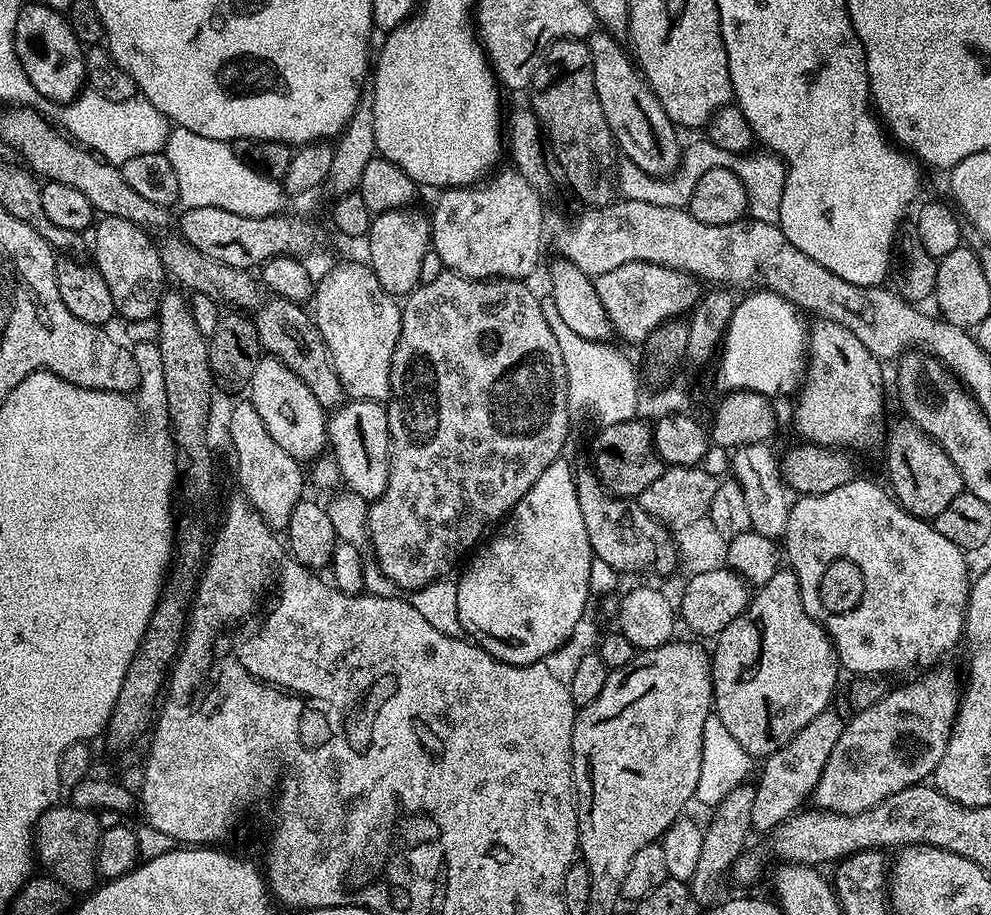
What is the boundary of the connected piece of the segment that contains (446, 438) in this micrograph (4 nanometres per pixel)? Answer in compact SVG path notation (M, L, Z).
M446 270L438 278L434 278L434 282L417 286L403 301L400 337L392 355L390 370L392 394L386 404L388 433L392 443L392 451L388 457L388 485L377 500L369 503L367 513L370 549L376 555L376 564L380 567L377 568L379 575L394 582L397 589L425 588L427 584L445 579L449 575L448 571L477 547L476 539L491 524L499 525L511 513L514 505L526 494L526 490L530 490L530 486L538 482L539 476L546 471L546 466L561 459L563 452L560 451L568 440L568 412L570 413L566 366L562 362L562 350L558 350L558 338L554 338L554 330L550 330L546 314L542 314L541 297L536 297L528 286L522 280L471 280L459 276L457 272Z

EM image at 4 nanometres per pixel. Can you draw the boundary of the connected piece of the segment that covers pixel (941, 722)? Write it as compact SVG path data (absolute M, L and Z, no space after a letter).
M944 667L925 671L904 682L909 684L901 688L893 687L880 701L855 713L851 717L853 720L845 723L838 742L834 742L834 750L830 750L830 758L826 758L826 770L822 770L822 778L818 778L814 801L819 811L836 812L839 816L862 814L898 794L898 790L925 783L935 773L938 762L942 762L942 754L946 754L946 742L952 733L962 695L961 681L956 681L955 674Z

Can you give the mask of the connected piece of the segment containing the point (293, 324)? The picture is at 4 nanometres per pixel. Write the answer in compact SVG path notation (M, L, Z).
M272 298L269 301L269 304L267 301L254 316L261 349L267 355L278 358L283 364L290 366L290 370L294 370L294 374L298 374L298 378L302 378L306 386L310 386L314 398L318 398L324 409L332 410L345 403L344 387L331 360L328 359L328 347L322 334L316 329L315 319L309 313L307 316L301 305L289 300Z

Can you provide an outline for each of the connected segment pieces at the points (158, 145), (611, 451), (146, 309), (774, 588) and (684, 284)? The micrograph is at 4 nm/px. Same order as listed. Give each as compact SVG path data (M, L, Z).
M84 90L75 100L59 105L58 111L60 113L54 116L55 123L67 135L88 151L99 154L108 163L117 166L138 154L163 152L168 141L170 121L143 98L110 102L110 98L102 98L102 94Z
M643 418L611 424L597 431L592 444L592 456L596 459L594 471L600 483L614 496L638 498L646 486L651 486L664 473L666 464L660 459L655 448L653 425Z
M101 215L95 221L94 233L96 232L96 260L94 267L102 274L106 286L110 286L110 298L114 298L116 316L125 316L128 320L148 320L157 315L160 310L160 299L166 291L166 273L162 266L162 258L157 241L152 241L145 229L138 227L134 222L126 222L126 218L117 216Z
M779 570L768 582L757 587L747 610L715 637L714 644L716 649L710 652L714 714L749 756L772 756L782 750L806 722L814 722L818 714L829 709L828 702L836 692L836 679L842 676L842 669L828 633L817 620L806 614L798 578L791 570Z
M635 260L629 264L618 266L618 270L606 270L606 274L595 277L598 298L602 306L606 306L606 314L610 318L615 335L624 340L643 342L652 331L666 320L675 320L691 313L702 297L702 284L688 272L679 272L677 268L667 268L661 264L651 264Z

